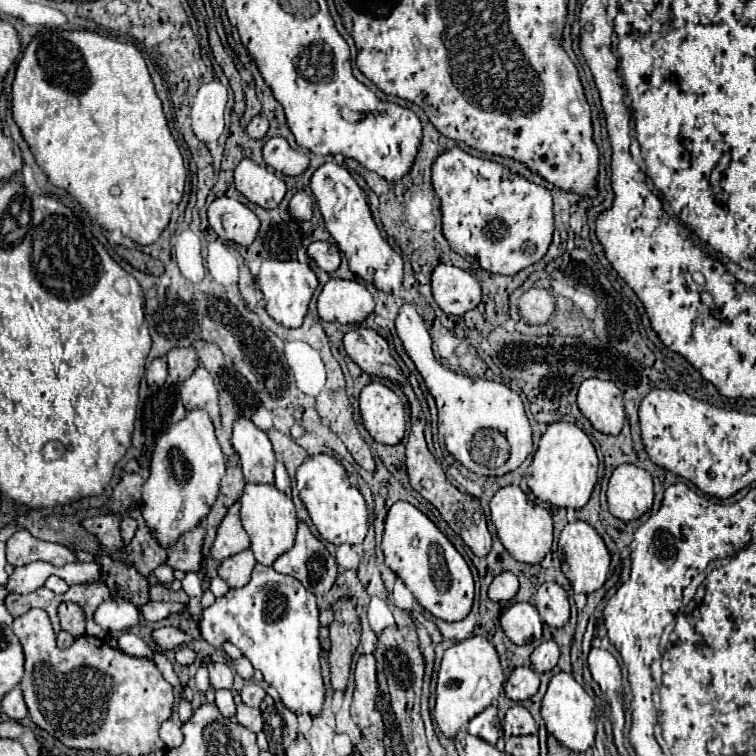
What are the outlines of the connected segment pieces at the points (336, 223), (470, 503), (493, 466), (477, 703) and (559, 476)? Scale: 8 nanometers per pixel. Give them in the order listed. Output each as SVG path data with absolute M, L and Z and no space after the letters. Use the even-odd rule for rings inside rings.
M325 163L323 167L319 167L311 177L311 191L317 199L327 231L331 233L339 249L345 253L349 261L349 269L357 273L357 277L375 281L375 283L393 283L393 281L403 279L401 255L395 253L389 247L387 239L379 233L361 187L357 185L357 181L349 175L345 167L335 165L335 163ZM369 271L373 271L371 277L369 277Z
M419 417L417 421L411 421L411 433L407 441L407 473L409 473L409 483L411 487L421 493L429 503L433 503L437 507L437 511L441 513L441 517L447 521L447 525L471 547L471 551L477 557L485 557L491 551L491 535L487 531L487 523L485 523L485 515L483 509L479 505L479 501L471 495L461 493L457 487L453 487L441 465L435 461L435 457L429 453L427 443L425 443L424 425L426 421L424 418Z
M401 307L395 327L407 355L415 363L429 393L437 403L438 431L443 436L447 451L463 467L477 475L505 475L509 471L515 471L533 451L531 427L523 411L519 393L511 391L503 383L459 375L445 369L435 359L429 331L413 307Z
M473 635L447 649L439 669L437 703L433 711L437 727L443 731L443 735L455 737L459 727L467 725L477 713L495 703L503 689L503 681L505 677L499 665L499 655L487 637Z
M551 423L543 433L539 447L533 455L533 461L527 469L527 485L541 499L555 507L581 509L597 483L599 459L591 439L575 423Z

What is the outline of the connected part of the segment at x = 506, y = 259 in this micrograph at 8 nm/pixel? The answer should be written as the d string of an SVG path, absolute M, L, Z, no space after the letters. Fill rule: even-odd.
M453 147L437 157L433 163L433 189L441 199L441 215L443 215L443 235L453 251L465 257L475 265L475 257L481 269L499 275L513 275L521 269L531 267L549 249L551 233L553 233L553 201L551 193L545 187L539 187L515 173L509 173L503 165L473 157L459 147Z

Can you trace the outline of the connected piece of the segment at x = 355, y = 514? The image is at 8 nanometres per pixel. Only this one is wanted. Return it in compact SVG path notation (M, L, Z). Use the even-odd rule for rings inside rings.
M323 453L309 457L297 469L297 489L299 489L301 501L305 503L305 507L309 511L313 525L317 527L319 535L325 541L329 541L333 545L363 543L365 531L369 529L367 503L365 503L361 491L349 483L347 471L337 459L323 455Z

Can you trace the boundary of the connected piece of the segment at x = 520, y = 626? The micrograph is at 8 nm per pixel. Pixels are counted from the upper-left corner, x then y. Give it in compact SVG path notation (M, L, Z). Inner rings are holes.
M515 603L501 615L501 629L515 645L525 645L541 639L543 621L531 603Z

